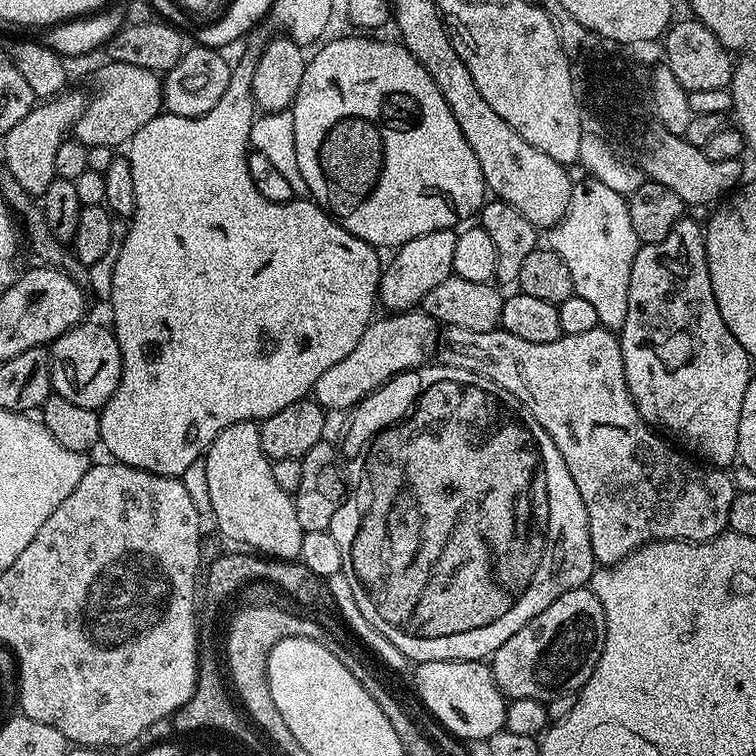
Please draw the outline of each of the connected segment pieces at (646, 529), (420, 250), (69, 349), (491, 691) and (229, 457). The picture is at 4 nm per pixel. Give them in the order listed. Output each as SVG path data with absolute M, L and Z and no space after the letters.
M598 326L594 330L586 330L583 334L570 334L569 336L560 335L554 342L526 342L526 338L518 338L514 334L497 330L495 332L475 332L474 330L462 330L461 328L445 327L442 332L442 343L439 345L440 356L439 363L449 364L452 368L461 368L474 374L488 376L502 390L514 394L514 398L520 400L520 405L529 412L550 434L554 446L558 446L558 454L562 454L567 468L570 469L570 475L573 476L578 491L582 494L582 503L586 505L586 518L590 518L590 546L594 550L594 558L597 565L611 566L636 552L644 544L650 544L653 540L712 540L720 536L728 528L728 519L730 518L730 504L734 502L737 488L733 484L733 477L725 469L715 466L705 466L703 463L695 462L692 464L691 455L683 456L679 452L679 447L671 448L667 444L667 439L659 440L657 433L652 425L645 422L634 398L628 389L626 374L624 373L624 352L620 348L620 337L611 328Z
M453 229L438 230L430 234L422 234L422 238L414 238L410 242L406 242L402 247L395 249L392 261L387 261L386 267L380 274L380 291L378 300L381 305L384 304L388 310L412 310L423 301L426 294L430 294L430 290L434 290L434 286L438 286L438 282L442 282L446 277L452 275L452 263L454 262L454 242L457 233Z
M107 323L76 324L62 334L48 348L50 378L55 395L74 402L74 406L86 406L97 410L118 390L122 374L122 354L116 341L116 333Z
M482 660L466 662L426 662L416 664L415 695L433 719L461 741L486 742L504 728L508 700L500 691L491 667Z
M243 420L234 422L234 426L226 426L226 430L214 438L202 459L218 532L233 540L236 543L233 545L243 546L253 553L278 560L296 560L305 533L302 526L298 526L295 499L274 482L272 461L262 450L260 424Z

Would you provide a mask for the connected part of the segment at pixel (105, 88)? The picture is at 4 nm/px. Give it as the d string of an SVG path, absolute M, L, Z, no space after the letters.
M115 62L105 63L105 68L96 76L100 89L85 103L84 112L74 129L75 139L87 149L94 146L110 146L113 150L127 145L164 108L164 81L157 73L142 66L130 66Z

